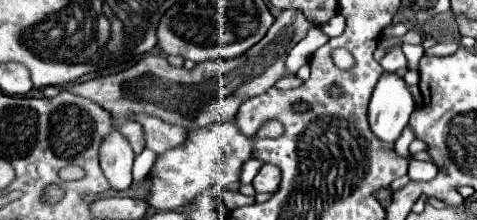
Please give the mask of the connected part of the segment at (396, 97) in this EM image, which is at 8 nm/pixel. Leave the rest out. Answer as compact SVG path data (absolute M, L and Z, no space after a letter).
M396 73L382 75L368 105L368 123L372 133L384 143L394 143L408 125L414 109L414 99L402 77Z

